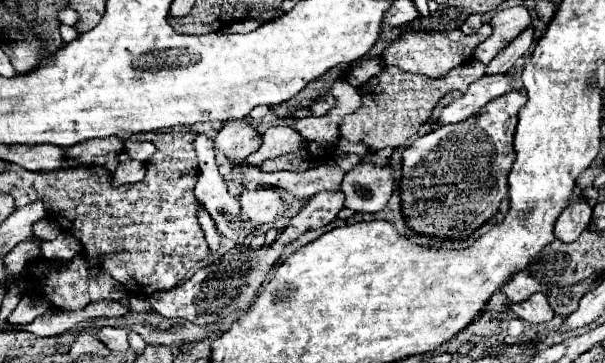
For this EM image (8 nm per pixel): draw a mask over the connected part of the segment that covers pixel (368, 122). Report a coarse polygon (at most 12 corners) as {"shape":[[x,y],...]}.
{"shape":[[468,61],[440,79],[384,67],[358,87],[340,139],[406,145],[450,91],[484,75]]}

